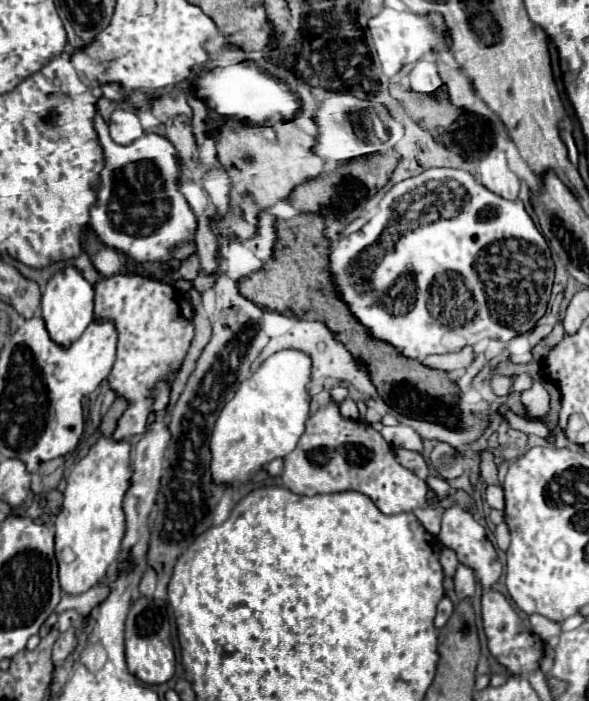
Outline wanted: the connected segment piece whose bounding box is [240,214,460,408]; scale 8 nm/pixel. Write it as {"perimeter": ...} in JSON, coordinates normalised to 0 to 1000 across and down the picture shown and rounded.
{"perimeter":[[[509,305],[496,314],[472,317],[472,354],[469,371],[448,377],[448,382],[421,397],[407,399],[407,419],[421,428],[438,434],[441,439],[465,442],[465,445],[496,445],[503,454],[537,454],[543,459],[557,459],[584,488],[591,488],[591,499],[604,505],[604,511],[618,511],[625,525],[632,528],[632,545],[642,553],[649,571],[669,582],[669,553],[672,548],[696,545],[710,556],[744,565],[744,568],[778,568],[781,553],[774,545],[761,539],[761,531],[737,528],[720,522],[713,514],[689,511],[676,496],[659,488],[638,485],[628,479],[625,468],[608,459],[608,454],[594,445],[591,434],[574,425],[570,399],[560,388],[557,354],[560,342],[547,334],[550,331],[550,308],[543,305]]]}

